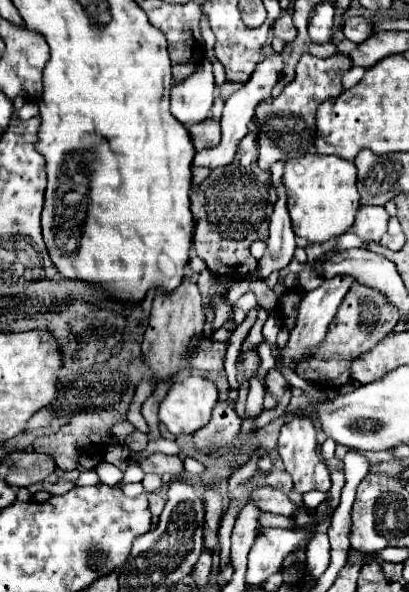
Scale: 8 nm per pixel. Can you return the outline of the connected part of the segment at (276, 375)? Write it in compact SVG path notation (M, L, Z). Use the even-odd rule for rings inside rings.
M274 367L274 369L270 369L268 375L266 375L266 385L268 385L268 391L270 391L276 399L280 399L282 393L284 393L284 387L286 387L288 383L286 383L286 379L282 377L282 373Z

